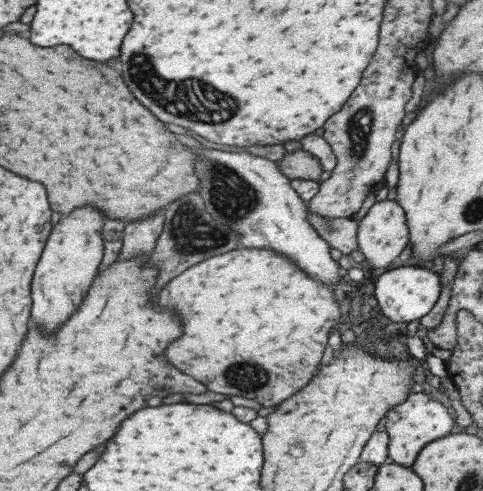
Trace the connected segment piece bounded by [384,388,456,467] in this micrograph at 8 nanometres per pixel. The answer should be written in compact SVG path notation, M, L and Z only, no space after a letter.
M416 388L409 397L397 407L389 410L384 418L386 432L389 436L388 461L405 467L411 467L422 450L429 442L445 437L452 432L455 420L446 406L432 399L423 390Z

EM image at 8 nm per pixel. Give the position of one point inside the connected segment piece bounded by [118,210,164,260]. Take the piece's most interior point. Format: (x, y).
(140, 236)

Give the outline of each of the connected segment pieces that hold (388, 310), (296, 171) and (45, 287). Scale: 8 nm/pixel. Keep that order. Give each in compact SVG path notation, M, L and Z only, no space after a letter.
M404 266L386 270L378 275L375 283L375 297L384 316L392 322L412 322L426 316L437 300L441 291L440 277L436 272L420 266Z
M305 149L287 152L284 158L277 162L282 174L289 179L301 178L319 182L322 176L323 168L320 165L319 158L310 154Z
M82 206L64 216L50 232L32 280L32 322L42 330L60 328L86 296L102 262L102 226L104 214L92 206Z

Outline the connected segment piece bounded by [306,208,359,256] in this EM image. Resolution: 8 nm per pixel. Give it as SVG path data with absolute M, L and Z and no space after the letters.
M309 208L306 218L320 237L331 248L339 250L343 256L350 255L350 253L358 249L359 221L356 219L351 217L327 219L318 213L310 211Z

